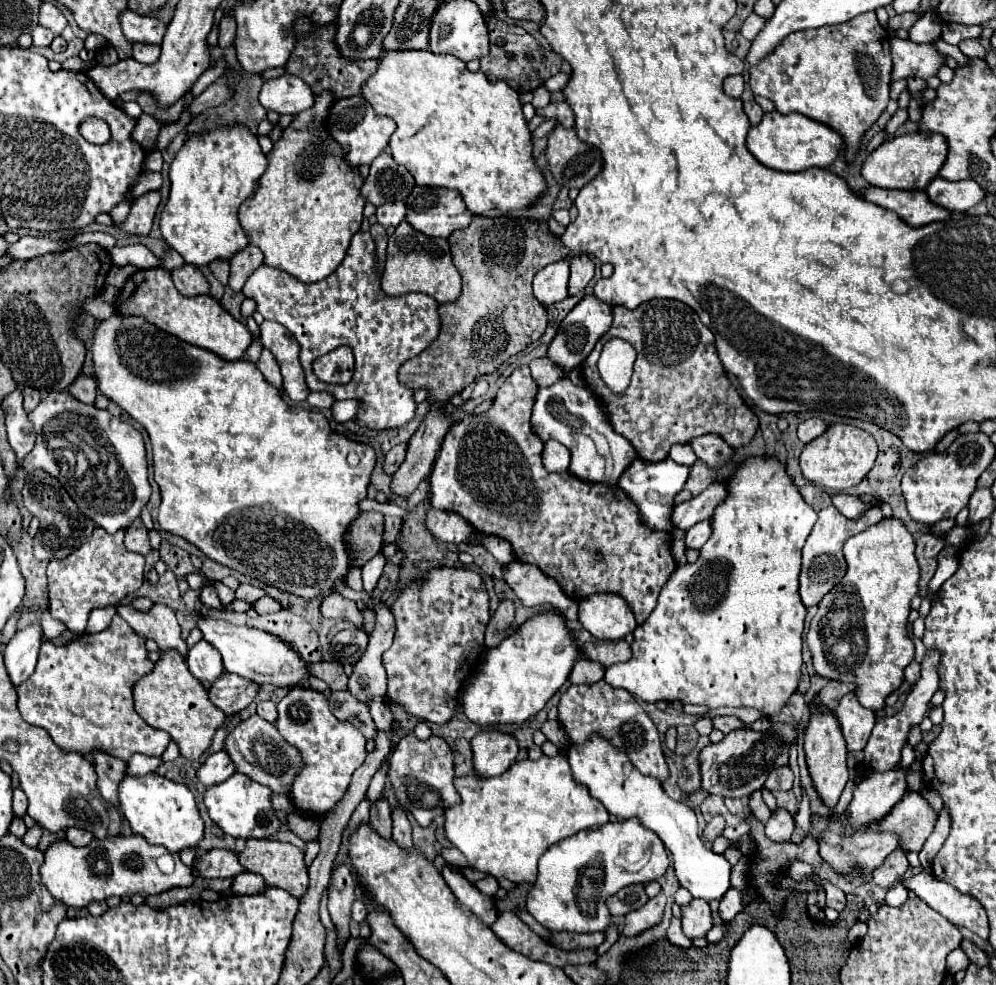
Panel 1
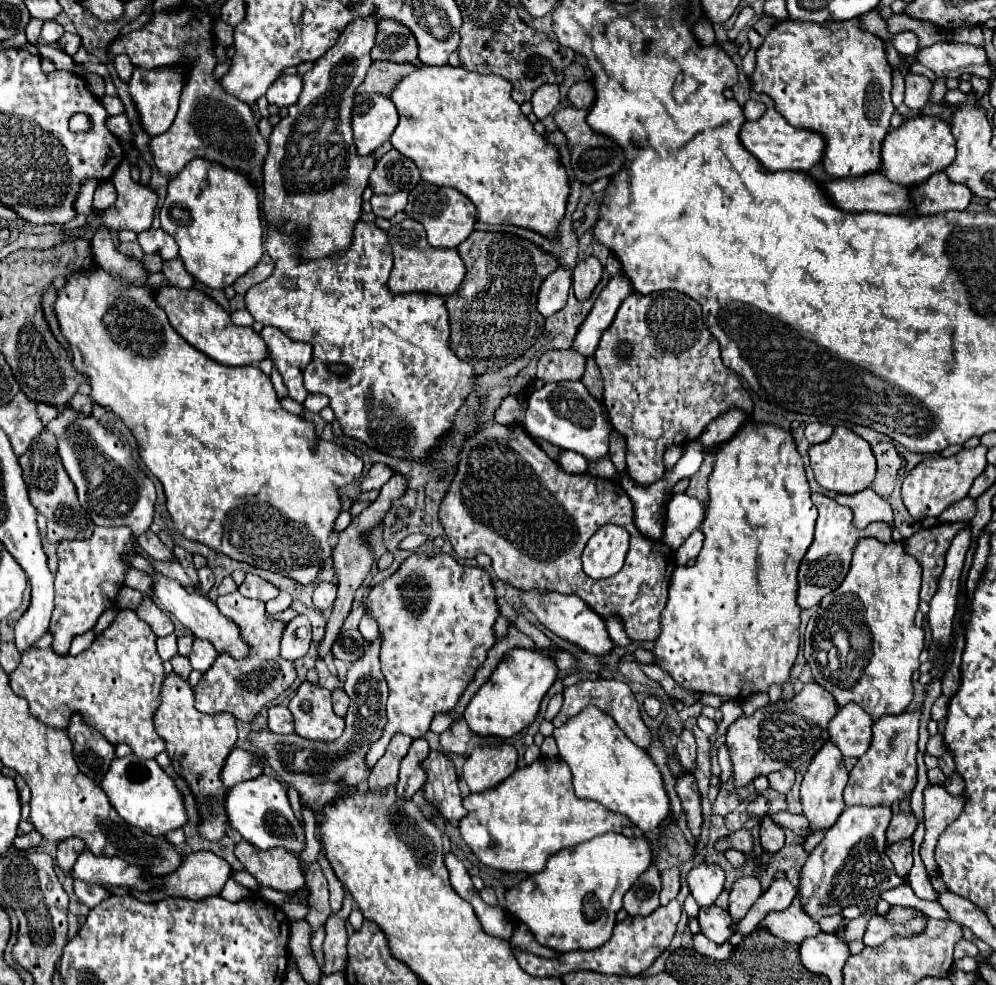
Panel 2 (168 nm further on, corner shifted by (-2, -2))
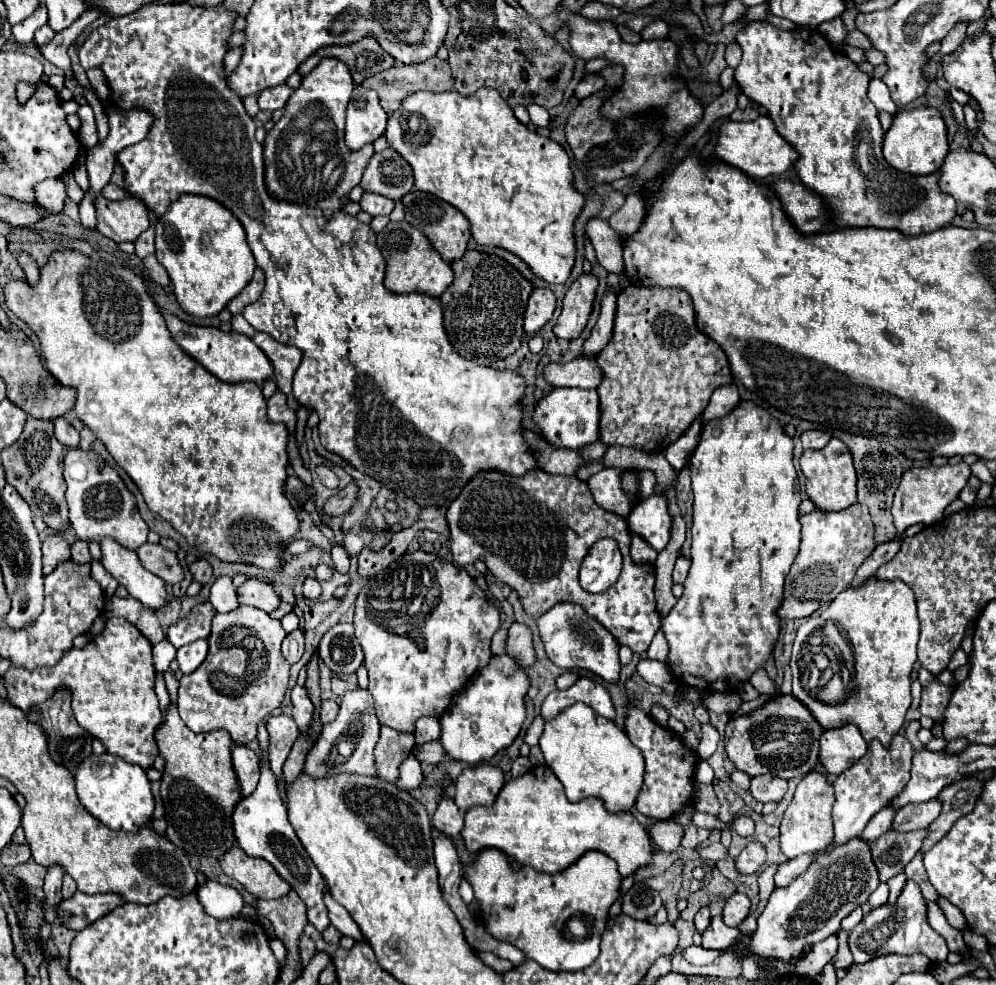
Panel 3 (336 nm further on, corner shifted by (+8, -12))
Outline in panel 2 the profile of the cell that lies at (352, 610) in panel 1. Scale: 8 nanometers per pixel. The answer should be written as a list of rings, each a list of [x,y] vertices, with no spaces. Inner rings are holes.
[[[328,581],[318,583],[318,587],[314,589],[314,607],[320,609],[320,611],[330,609],[332,601],[334,601],[334,593],[336,593],[336,585],[334,583],[328,583]]]

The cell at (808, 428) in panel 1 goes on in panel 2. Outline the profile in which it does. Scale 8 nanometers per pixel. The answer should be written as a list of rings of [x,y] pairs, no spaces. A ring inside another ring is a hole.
[[[808,423],[806,425],[806,439],[812,445],[830,439],[830,435],[832,435],[832,425],[824,425],[824,423]]]

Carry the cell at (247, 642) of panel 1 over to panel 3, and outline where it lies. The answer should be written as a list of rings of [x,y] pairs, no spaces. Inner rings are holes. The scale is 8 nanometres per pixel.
[[[102,539],[102,565],[106,571],[128,589],[128,593],[156,611],[168,605],[166,583],[142,567],[134,551],[124,549],[114,539]]]

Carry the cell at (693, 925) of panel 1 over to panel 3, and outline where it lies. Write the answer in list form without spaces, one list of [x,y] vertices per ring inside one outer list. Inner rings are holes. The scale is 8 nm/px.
[[[712,917],[708,929],[702,933],[702,947],[704,949],[726,949],[728,945],[732,945],[740,935],[738,927],[728,927],[722,917]]]

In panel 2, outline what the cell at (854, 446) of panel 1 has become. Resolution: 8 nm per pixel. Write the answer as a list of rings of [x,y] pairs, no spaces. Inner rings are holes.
[[[836,427],[828,441],[810,447],[810,467],[814,471],[816,481],[824,489],[852,495],[870,487],[874,473],[876,473],[876,459],[872,455],[870,445],[862,437],[858,437],[854,431],[846,427]]]

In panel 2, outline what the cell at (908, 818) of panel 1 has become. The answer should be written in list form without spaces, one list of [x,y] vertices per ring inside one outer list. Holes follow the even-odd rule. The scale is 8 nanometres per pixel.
[[[928,785],[924,789],[924,825],[926,837],[920,847],[920,857],[926,865],[928,877],[938,877],[936,861],[934,861],[934,847],[938,843],[940,833],[946,829],[948,823],[956,821],[964,809],[966,795],[950,795],[944,785]]]

